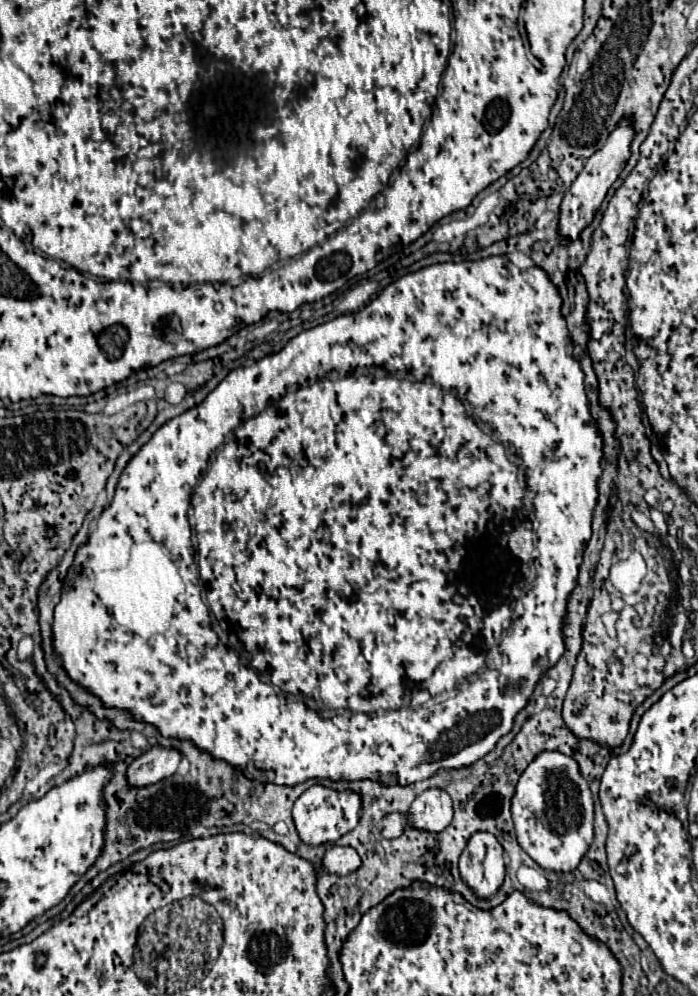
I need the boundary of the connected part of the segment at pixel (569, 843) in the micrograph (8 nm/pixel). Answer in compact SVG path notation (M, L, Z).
M540 753L522 773L516 795L512 797L512 819L520 847L546 871L570 873L574 871L594 841L594 805L586 779L578 771L578 763L562 753Z

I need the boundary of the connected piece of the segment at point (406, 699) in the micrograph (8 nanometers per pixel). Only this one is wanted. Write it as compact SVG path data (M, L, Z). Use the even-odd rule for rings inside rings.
M492 255L492 257L486 257L486 259L480 259L480 261L460 261L460 263L454 263L454 261L448 261L448 263L436 263L436 265L430 265L430 267L424 267L424 269L420 269L420 271L416 271L416 273L408 273L408 275L404 275L404 277L400 277L400 279L398 279L398 281L394 281L394 283L392 283L392 285L388 285L388 287L386 287L386 289L384 289L384 291L382 291L382 293L380 293L380 295L378 295L378 297L376 297L376 299L374 299L374 301L370 301L370 303L368 303L368 305L366 305L366 307L362 307L362 309L360 309L360 311L354 311L354 313L346 313L346 315L340 315L340 317L336 317L336 319L332 319L332 321L328 321L328 323L322 323L322 325L318 325L318 327L314 327L314 329L308 329L308 331L302 331L302 333L300 333L300 335L296 335L296 337L294 337L294 339L290 339L290 341L288 341L288 343L286 343L286 345L284 345L284 349L280 349L280 351L278 351L278 353L270 353L270 355L266 355L266 357L262 357L262 359L258 359L258 361L256 361L256 363L254 363L254 365L250 365L250 367L238 367L238 369L234 369L234 371L230 371L230 373L228 373L228 375L226 375L226 379L224 379L224 381L222 381L222 383L220 383L220 385L218 385L218 387L216 387L216 389L214 389L214 391L210 391L210 395L208 395L208 397L206 397L206 399L204 399L204 401L202 401L202 403L200 403L200 405L196 405L196 407L192 407L192 409L188 409L188 411L184 411L184 413L182 413L182 415L178 415L178 417L174 417L174 419L170 419L170 421L168 421L168 423L164 423L164 425L162 425L162 427L160 427L160 429L158 429L158 431L156 431L156 433L154 433L154 435L152 435L152 437L150 437L150 441L148 441L148 443L144 443L144 445L142 445L142 447L140 447L140 449L138 449L138 453L136 453L136 455L134 455L134 457L132 457L132 459L130 459L130 461L128 461L128 465L126 465L126 467L124 467L124 471L122 471L122 475L120 475L120 479L118 479L118 485L116 485L116 493L114 493L114 499L112 499L112 503L110 503L110 505L108 505L108 507L106 507L106 509L104 509L104 511L102 511L102 515L100 515L100 519L98 519L98 529L96 529L96 531L92 531L92 533L90 533L90 537L88 537L88 541L86 541L86 543L84 543L84 545L80 545L80 547L78 547L78 551L76 551L76 555L74 555L74 563L72 563L72 565L70 565L70 569L68 569L68 575L66 575L66 579L64 579L64 585L62 585L62 597L60 597L60 603L58 603L58 605L56 605L56 611L54 611L54 623L52 623L52 647L54 647L54 651L56 651L56 655L58 655L58 657L60 657L60 663L62 663L62 667L64 667L64 671L66 671L66 673L68 673L68 677L70 677L70 679L72 679L72 681L74 681L74 683L78 683L78 685L80 685L80 687L84 687L84 689L86 689L86 691L90 691L90 693L92 693L92 695L96 695L96 697L98 697L98 699L100 699L100 701L102 701L102 705L104 705L104 707L108 707L108 709L112 709L112 707L116 707L116 709L124 709L124 711L128 711L128 713L130 713L130 715L132 715L132 719L134 719L134 721L142 721L142 723L148 723L148 725L154 725L154 727L156 727L156 729L158 729L158 731L160 731L160 735L162 735L162 737L168 737L168 739L178 739L178 741L192 741L192 743L194 743L194 745L196 745L196 747L198 747L198 749L200 749L200 751L204 751L204 753L210 753L210 755L212 755L212 757L214 757L214 759L220 759L220 761L226 761L226 763L228 763L228 765L232 765L232 767L236 767L236 769L240 769L240 771L242 771L242 773L244 773L244 775L246 775L246 777L248 777L248 779L252 779L252 781L258 781L258 783L274 783L274 785L288 785L288 787L294 787L294 785L298 785L298 783L304 783L304 781L306 781L306 779L330 779L330 781L362 781L362 779L370 779L370 781L378 781L378 783L382 783L382 785L402 785L402 787L406 787L406 785L410 785L410 783L416 783L416 781L422 781L422 779L428 779L428 777L432 777L432 775L436 775L436 771L440 771L440 769L464 769L464 767L470 767L470 765L474 765L474 763L476 763L476 761L478 761L478 759L482 759L482 757L486 757L486 755L488 755L488 753L490 753L490 751L492 751L492 749L494 749L494 747L496 747L496 743L498 743L498 739L500 739L500 737L504 737L504 735L508 735L508 733L510 733L510 731L512 731L512 727L514 727L514 717L516 717L516 715L518 715L518 713L520 713L520 711L522 711L522 709L524 709L524 707L526 707L526 705L528 705L528 701L530 701L530 697L532 697L532 693L534 693L534 687L536 687L536 683L538 683L538 679L540 679L540 677L542 677L542 675L544 675L544 673L546 673L546 671L548 671L548 667L552 667L552 665L554 665L554 663L558 663L558 661L560 661L560 657L562 657L562 655L564 655L564 651L566 651L566 645L564 645L564 635L562 635L562 629L564 629L564 619L566 619L566 615L568 615L568 599L570 599L570 593L572 593L572 591L574 591L574 589L576 589L576 585L578 585L578 569L580 569L580 565L582 565L582 553L584 553L584 547L586 547L586 543L588 543L588 539L590 539L590 537L592 537L592 515L594 515L594 507L596 507L596 503L598 503L598 485L596 485L596 483L598 483L598 481L600 481L600 477L602 477L602 459L604 459L604 457L602 457L602 435L600 435L600 431L598 431L598 427L596 427L596 419L594 419L594 417L592 417L592 415L590 415L590 403L588 403L588 397L586 397L586 387L584 387L584 371L582 371L582 367L580 367L580 361L578 361L578 359L576 359L576 357L572 357L572 355L566 355L566 347L570 347L570 345L572 345L572 337L570 337L570 331L568 331L568 327L566 327L566 317L564 317L564 315L562 315L562 297L560 297L560 291L558 291L558 287L556 287L556 285L554 285L554 283L552 283L552 281L550 281L550 279L548 279L548 273L546 273L546 271L544 271L544 269L542 269L542 267L538 267L538 265L532 265L532 267L528 267L528 269L526 269L526 271L520 271L520 269L518 269L518 267L516 267L516 265L514 265L514 263L510 263L510 259L508 259L508 257L506 257L506 255ZM464 401L470 401L470 403L472 403L472 407L474 407L474 409L476 409L476 411L474 411L474 415L476 415L476 417L478 417L478 419L482 419L482 421L486 421L486 423L488 423L488 425L490 425L490 427L492 427L492 429L494 429L494 431L496 431L496 433L500 433L500 441L506 441L506 443L512 443L512 447L514 447L514 449L516 449L516 451L518 451L518 453L520 453L520 455L522 455L522 459L524 459L524 461L526 461L526 465L528 465L528 471L530 471L530 477L528 477L528 481L530 481L530 491L534 491L534 493L536 493L536 499L534 499L534 505L536 505L536 519L538 519L538 521L540 521L540 527L538 527L538 541L536 541L536 533L534 533L534 529L532 529L532 521L530 521L530 519L522 519L522 489L520 489L520 485L518 485L518 479L516 479L516 471L514 471L514 463L512 463L512 461L510 461L510 459L508 459L508 453L506 453L506 447L504 447L504 443L500 443L500 441L494 441L494 439L492 439L492 437L490 437L490 435L488 435L488 433L484 433L484 431L482 431L482 429L480 429L480 425L478 425L478 423L476 423L476 421L474 421L474 417L470 417L470 415L468 415L468 413L466 413L466 403L464 403ZM218 445L222 445L222 473L218 473L218 467L216 467L216 461L214 461L214 457L218 457L218 459L220 459L220 453L214 453L214 449L218 449ZM190 505L192 505L192 509L194 509L194 517L196 517L196 537L198 537L198 565L196 565L196 563L195 563L195 560L194 560L194 555L195 555L195 550L194 550L194 546L193 546L193 544L192 544L192 539L190 539L190 523L188 523L188 507L190 507ZM536 549L538 549L538 551L540 551L540 557L538 557L538 559L536 559L536 571L538 571L538 577L536 577L536 585L534 585L534 589L532 589L532 593L528 593L528 595L526 595L526 597L524 597L524 615L522 615L522 617L520 617L520 619L516 619L516 621L512 621L512 603L514 603L514 601L516 601L516 599L518 599L518 595L520 595L520 591L522 591L522 593L524 593L524 591L526 591L526 585L528 585L528 583L530 583L530 577L532 577L532 573L534 573L534 551L536 551ZM200 579L202 579L202 583L204 583L204 587L206 587L206 591L204 591L204 593L206 593L206 601L210 601L210 609L212 609L212 613L214 613L214 617L216 617L216 619L218 619L218 623L220 623L220 627L222 627L222 631L224 631L224 633L226 633L226 635L228 635L228 641L230 641L230 645L232 645L232 647L234 647L234 651L236 651L236 653L238 653L238 655L242 655L242 657L244 657L244 659L246 659L246 661L248 661L248 667L246 667L246 665L240 665L240 661L238 661L238 657L236 657L236 653L234 653L234 651L232 651L232 647L228 647L228 645L224 645L224 643L222 643L222 641L220 641L220 637L218 637L218 633L216 633L216 631L214 631L214 629L212 629L212 625L210 625L210 615L208 615L208 607L207 607L207 606L206 606L206 604L205 604L205 603L204 603L204 602L203 602L203 600L202 600L202 596L201 596L201 593L202 593L202 585L201 585L201 584L200 584ZM234 633L242 633L242 637L238 637L238 641L242 641L242 643L244 643L244 647L242 647L242 649L238 649L238 641L234 641ZM500 637L502 637L502 641L500 641L500 653L502 653L502 669L500 669L500 671L492 671L492 669L488 669L488 653L490 653L490 649L494 649L494 645L498 645L498 639L500 639ZM258 671L260 671L260 673L264 673L264 681L268 681L268 683L264 683L264 681L262 681L262 679L260 679L260 677L258 677ZM474 673L480 673L480 675L476 675L476 679L474 679L474 681L468 681L468 679L470 679L470 675L474 675ZM276 687L280 687L280 689L282 689L282 691L284 691L284 693L290 693L290 695L296 695L296 697L300 697L300 695L302 695L302 701L308 701L308 703L320 703L320 705L324 705L324 707L326 707L326 709L328 709L328 711L330 711L330 709L354 709L354 713L352 713L352 715L350 715L350 717L342 717L342 715L336 715L336 717L332 717L332 719L328 719L328 721L326 721L326 719L322 719L322 717L320 717L320 715L318 715L318 713L314 713L314 711L312 711L312 709L310 709L310 707L308 707L308 705L306 705L306 703L302 703L302 701L300 701L300 699L290 699L290 697L284 697L284 695L278 695L278 691L276 691ZM456 687L458 687L458 693L456 693L456 695L452 695L452 697L448 697L448 699L446 699L446 701L444 701L444 703L440 703L440 705L434 705L434 707L428 707L428 709L426 709L426 707L422 707L422 705L424 705L424 703L426 703L426 701L428 701L428 697L436 697L436 695L440 695L440 693L448 693L448 691L454 691L454 689L456 689Z

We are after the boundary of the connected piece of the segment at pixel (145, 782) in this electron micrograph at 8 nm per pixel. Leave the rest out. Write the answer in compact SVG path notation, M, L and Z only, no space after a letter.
M152 747L128 765L126 781L134 789L150 787L166 777L172 777L178 769L180 759L182 759L182 755L174 749Z

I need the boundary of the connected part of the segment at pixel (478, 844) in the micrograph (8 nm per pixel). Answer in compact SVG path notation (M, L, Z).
M476 833L463 850L458 869L462 879L482 899L495 894L506 877L504 849L490 833Z

